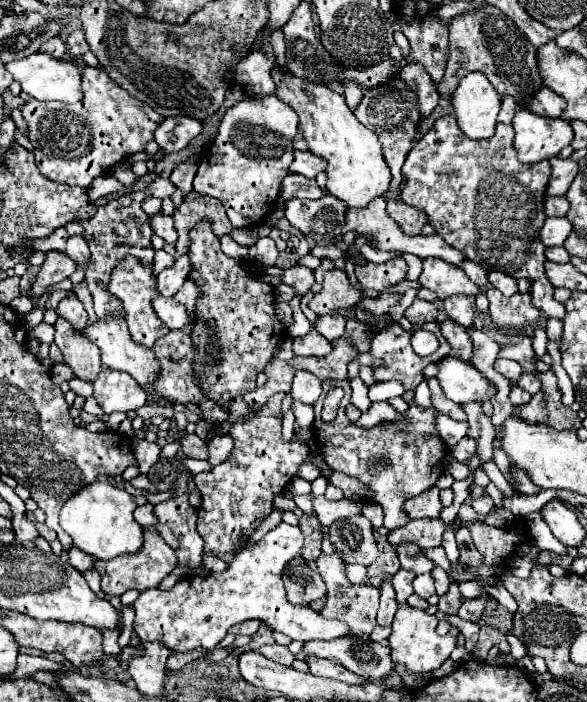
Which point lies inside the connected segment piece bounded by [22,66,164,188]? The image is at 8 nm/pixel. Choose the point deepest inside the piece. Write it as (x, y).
(73, 144)

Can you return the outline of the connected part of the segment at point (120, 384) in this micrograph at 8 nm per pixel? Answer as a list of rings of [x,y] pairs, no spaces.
[[[104,368],[92,386],[94,398],[104,414],[130,412],[146,404],[146,390],[126,372]]]

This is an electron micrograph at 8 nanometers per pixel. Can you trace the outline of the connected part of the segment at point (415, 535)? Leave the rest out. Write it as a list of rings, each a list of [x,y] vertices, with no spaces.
[[[430,518],[410,520],[406,526],[392,530],[388,534],[388,542],[394,546],[398,546],[402,542],[410,542],[420,548],[432,548],[432,546],[440,546],[444,530],[446,528],[444,528],[442,520],[430,520]]]

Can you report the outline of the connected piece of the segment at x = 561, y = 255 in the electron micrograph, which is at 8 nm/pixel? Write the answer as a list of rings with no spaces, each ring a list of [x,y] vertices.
[[[562,246],[546,248],[546,258],[548,258],[550,262],[556,262],[556,264],[566,264],[566,262],[570,262],[570,254],[568,254]]]

